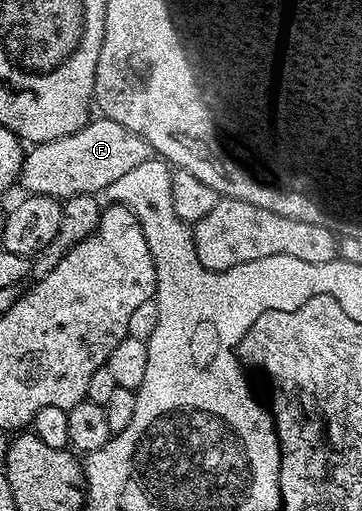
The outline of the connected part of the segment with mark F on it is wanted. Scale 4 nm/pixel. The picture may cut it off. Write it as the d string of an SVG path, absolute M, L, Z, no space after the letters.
M105 118L91 119L79 132L73 132L67 136L61 136L50 140L47 144L31 147L23 155L20 173L21 183L26 186L29 193L39 196L53 196L55 198L69 198L72 196L84 196L98 194L98 191L109 189L111 182L117 176L129 171L131 168L147 159L148 145L142 137L129 132L124 126L120 126L115 120Z

